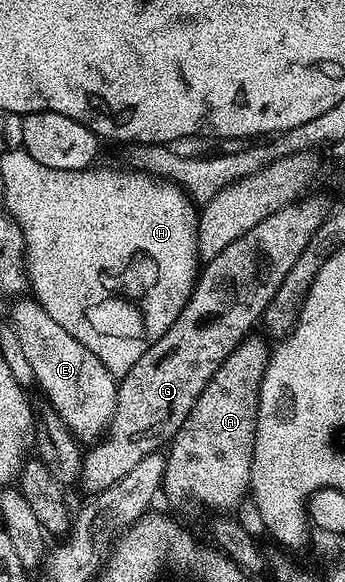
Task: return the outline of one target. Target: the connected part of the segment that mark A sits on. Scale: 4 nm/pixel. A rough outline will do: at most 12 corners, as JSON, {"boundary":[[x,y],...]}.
{"boundary":[[271,346],[227,354],[167,445],[164,495],[229,514],[249,492]]}

